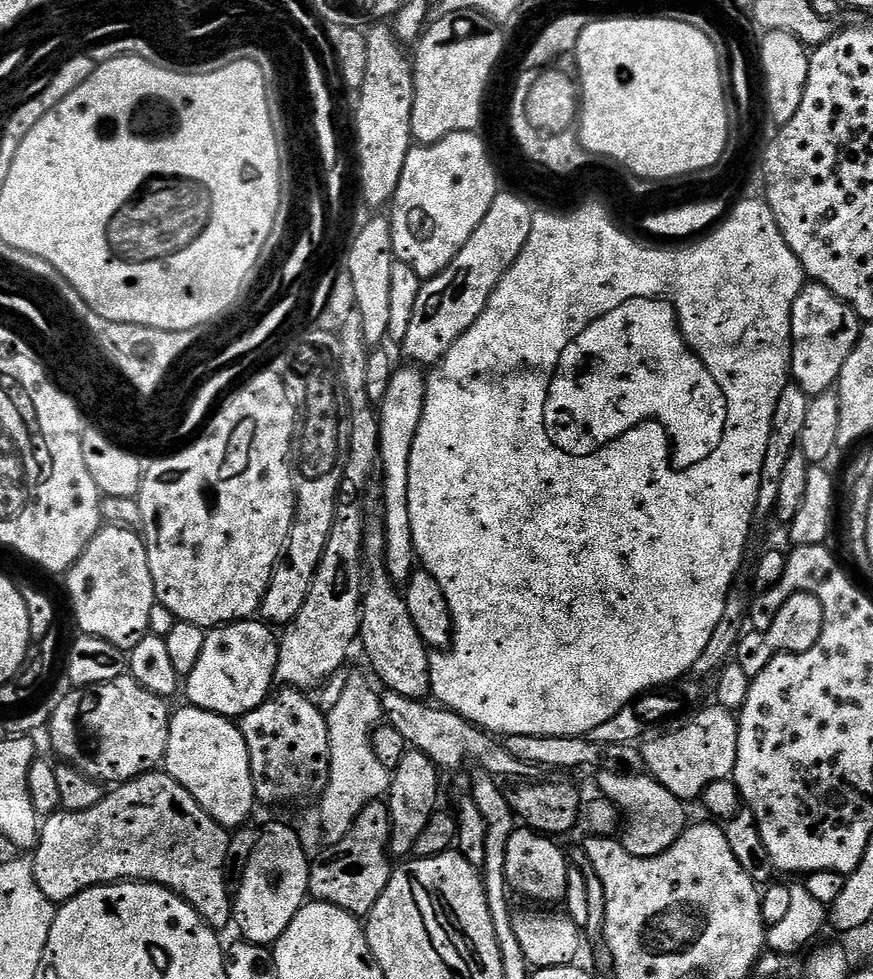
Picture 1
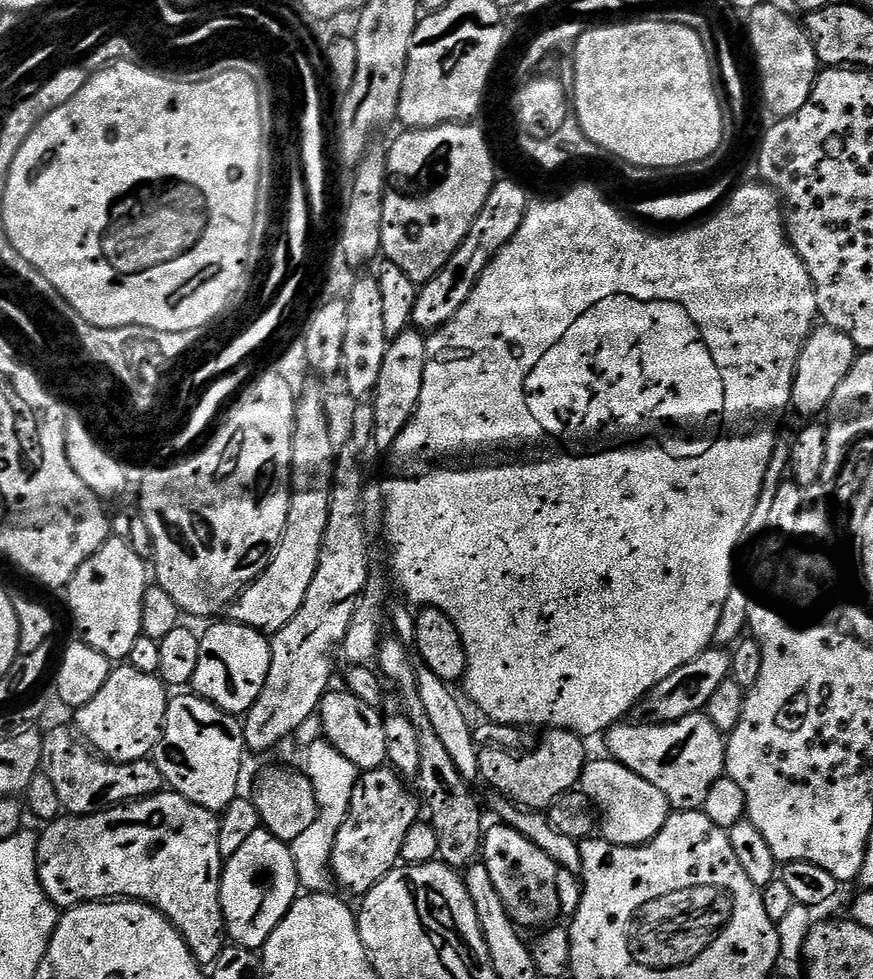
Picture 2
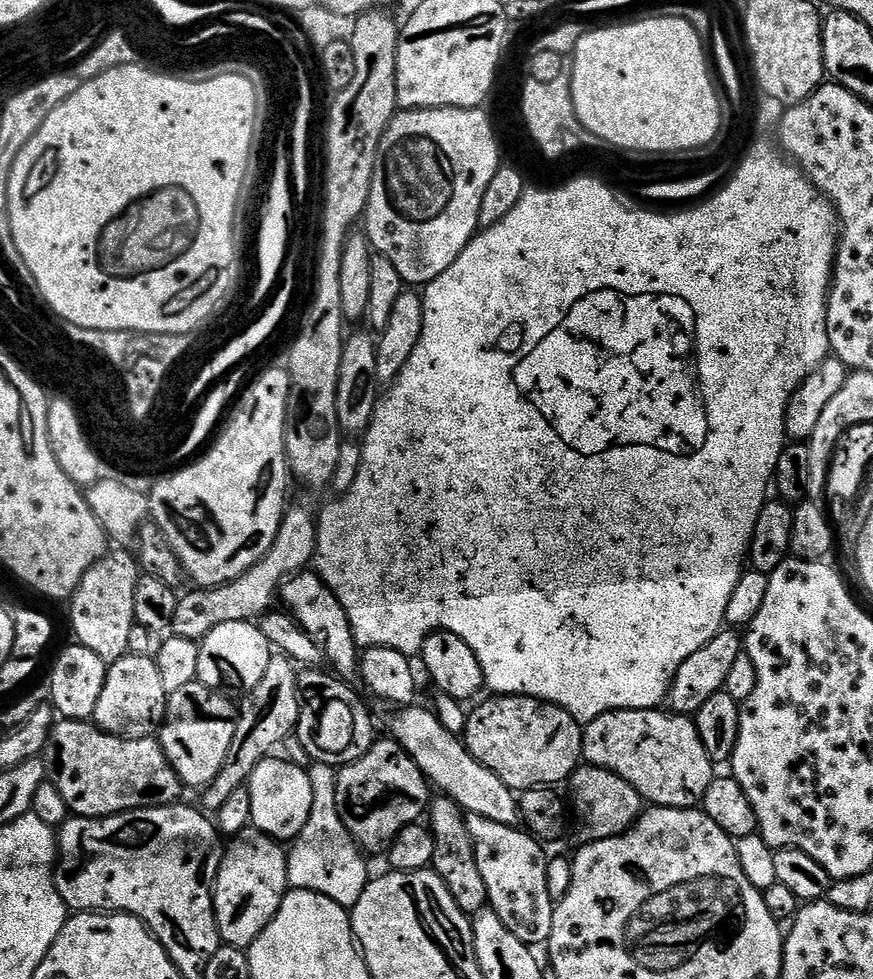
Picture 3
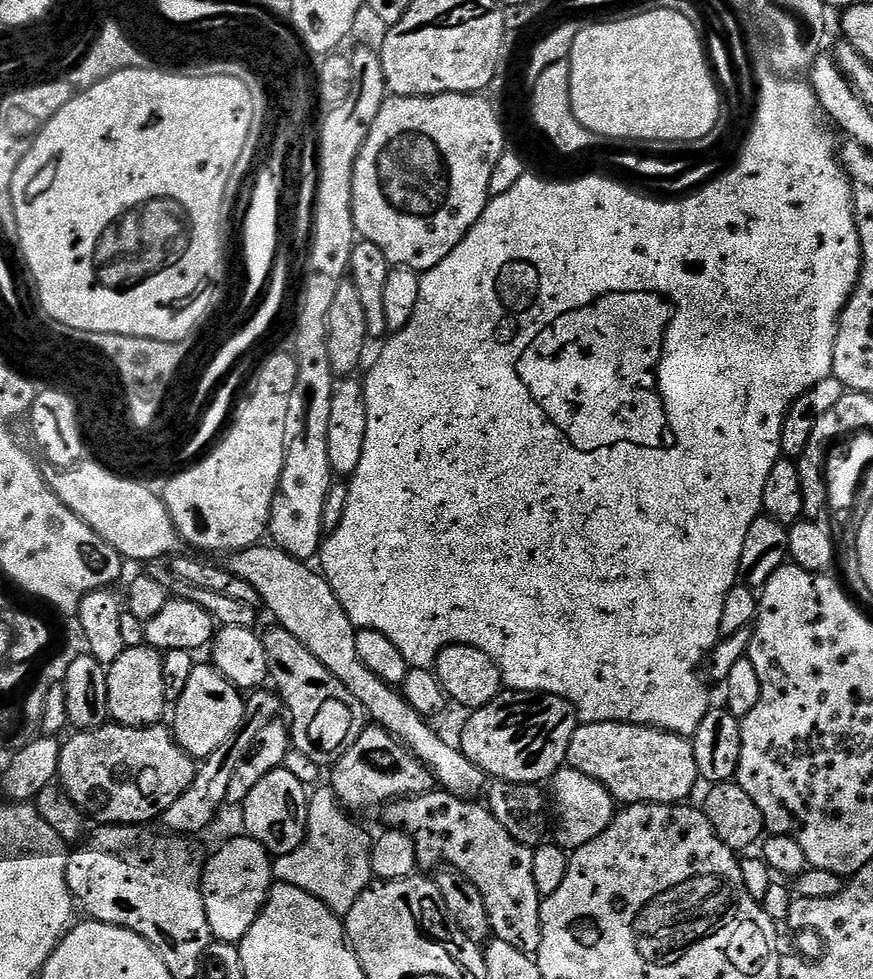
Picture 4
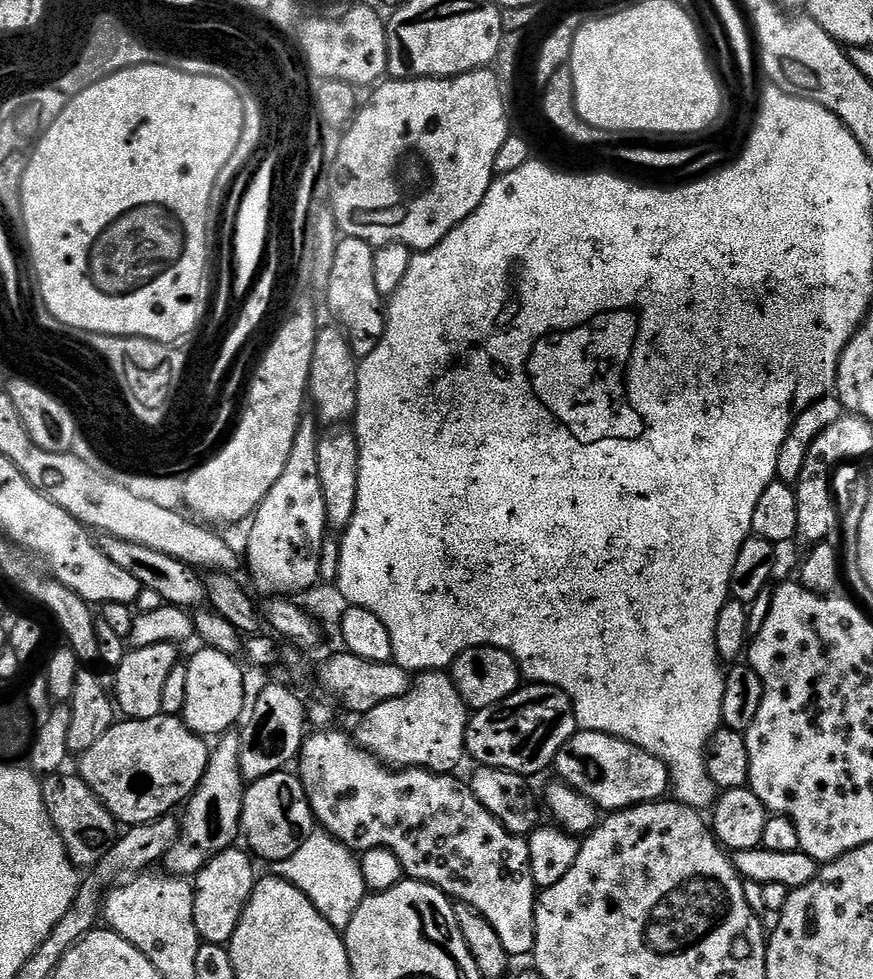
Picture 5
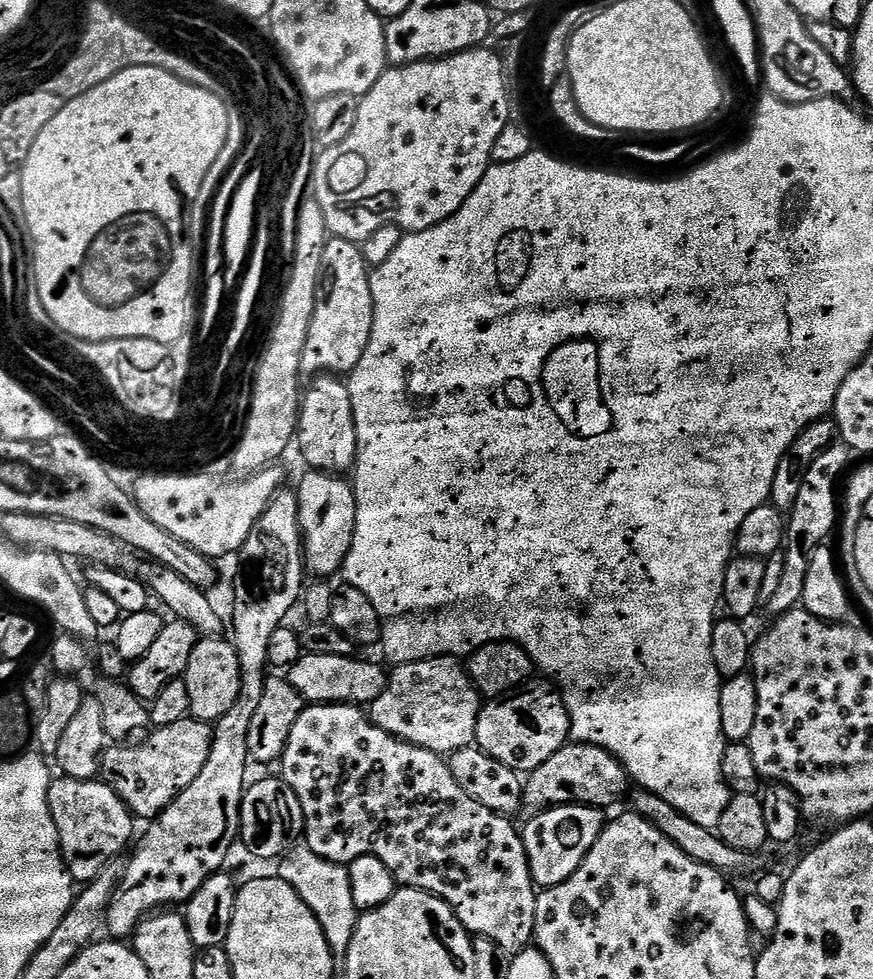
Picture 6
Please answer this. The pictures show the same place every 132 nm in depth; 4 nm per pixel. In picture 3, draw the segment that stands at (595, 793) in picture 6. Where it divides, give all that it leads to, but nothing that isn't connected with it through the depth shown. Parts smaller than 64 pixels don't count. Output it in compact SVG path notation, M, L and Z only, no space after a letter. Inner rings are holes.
M626 710L600 716L584 728L583 759L591 767L605 768L630 782L649 805L694 808L712 785L714 761L696 729L695 719L665 712Z

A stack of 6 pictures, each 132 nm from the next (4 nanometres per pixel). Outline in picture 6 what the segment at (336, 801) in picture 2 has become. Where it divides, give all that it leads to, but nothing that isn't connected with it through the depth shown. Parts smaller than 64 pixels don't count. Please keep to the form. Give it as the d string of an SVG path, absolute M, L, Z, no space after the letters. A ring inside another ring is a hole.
M296 846L279 861L279 879L284 880L310 906L318 918L322 930L336 958L347 956L352 948L352 939L356 937L358 910L350 894L350 874L343 864L335 864L310 850L307 846Z

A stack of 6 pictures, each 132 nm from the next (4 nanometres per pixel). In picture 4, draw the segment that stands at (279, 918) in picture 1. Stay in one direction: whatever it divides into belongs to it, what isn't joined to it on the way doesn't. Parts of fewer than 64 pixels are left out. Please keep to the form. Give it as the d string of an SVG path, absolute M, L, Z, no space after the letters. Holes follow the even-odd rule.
M247 834L226 841L212 857L207 857L200 889L206 902L206 918L210 922L210 930L219 943L239 945L246 930L254 926L268 900L268 893L272 891L273 863L273 857L267 849Z

